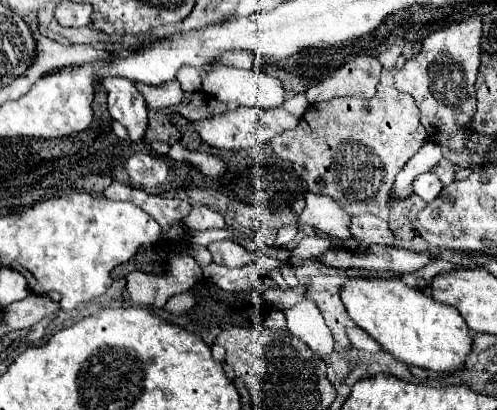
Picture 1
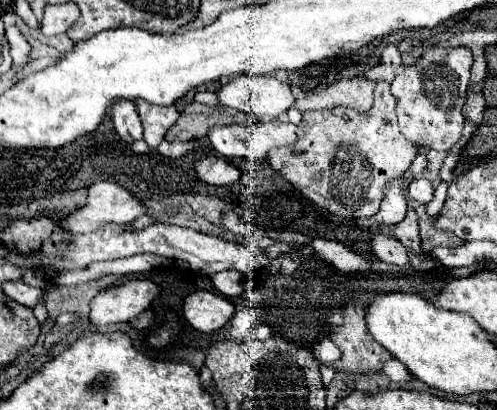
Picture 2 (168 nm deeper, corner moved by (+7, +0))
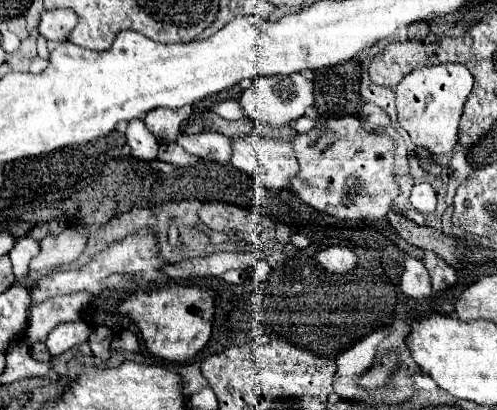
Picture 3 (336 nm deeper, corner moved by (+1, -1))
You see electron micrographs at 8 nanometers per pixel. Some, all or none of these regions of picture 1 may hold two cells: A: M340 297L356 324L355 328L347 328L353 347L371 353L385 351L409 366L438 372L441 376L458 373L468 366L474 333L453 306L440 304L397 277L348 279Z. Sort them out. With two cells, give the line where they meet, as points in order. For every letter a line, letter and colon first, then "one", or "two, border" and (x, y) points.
A: two, border (356, 327), (359, 326), (372, 337), (382, 350)

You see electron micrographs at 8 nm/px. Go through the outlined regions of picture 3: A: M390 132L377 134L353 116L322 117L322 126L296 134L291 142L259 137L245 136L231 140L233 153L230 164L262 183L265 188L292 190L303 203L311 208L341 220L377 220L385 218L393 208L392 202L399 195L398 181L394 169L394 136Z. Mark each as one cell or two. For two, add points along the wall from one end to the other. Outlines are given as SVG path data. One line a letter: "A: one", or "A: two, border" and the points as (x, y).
A: two, border (291, 141), (293, 153), (298, 163), (298, 172), (290, 182), (291, 189)

